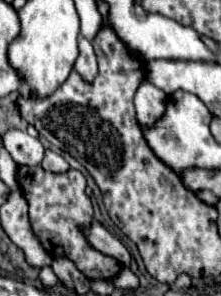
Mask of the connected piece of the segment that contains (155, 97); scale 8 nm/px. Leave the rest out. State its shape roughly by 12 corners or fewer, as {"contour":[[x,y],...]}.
{"contour":[[149,79],[135,93],[137,121],[151,125],[163,115],[167,95]]}

